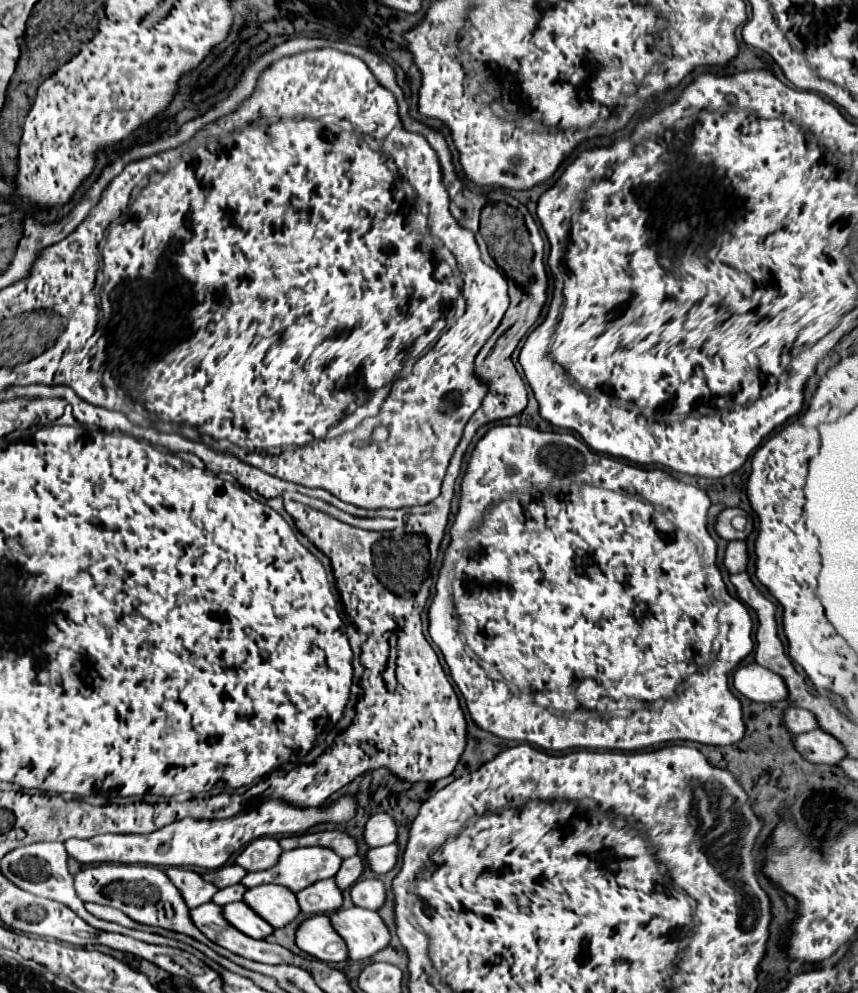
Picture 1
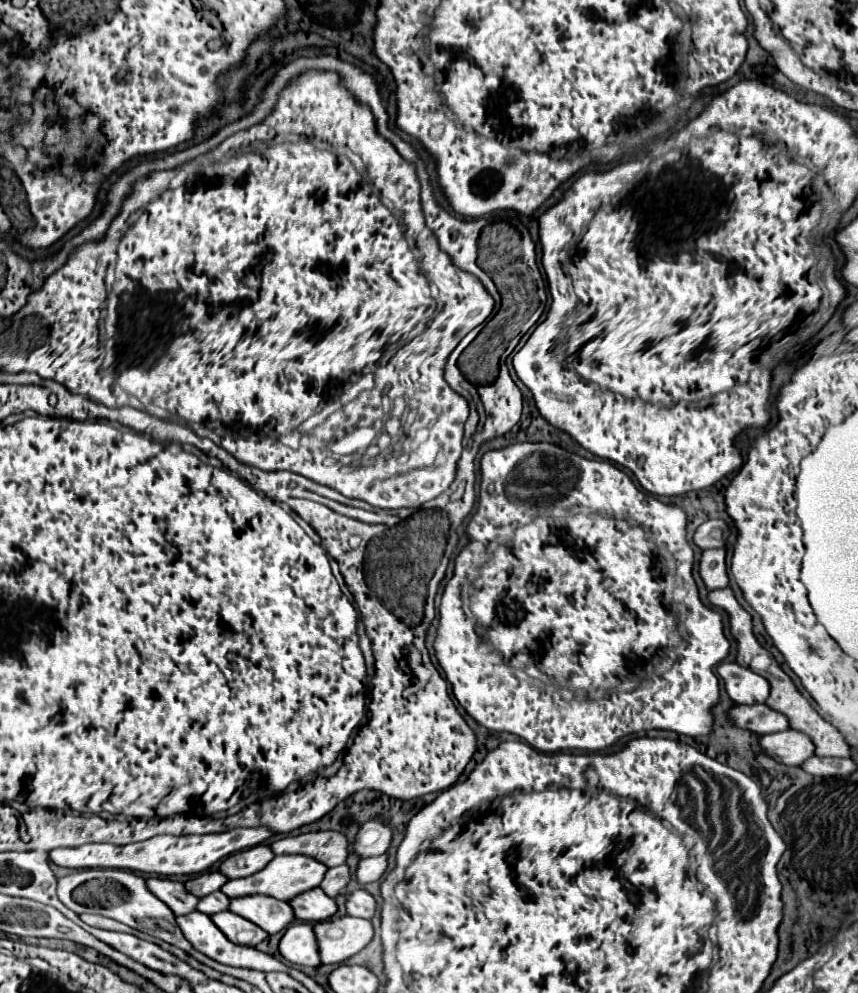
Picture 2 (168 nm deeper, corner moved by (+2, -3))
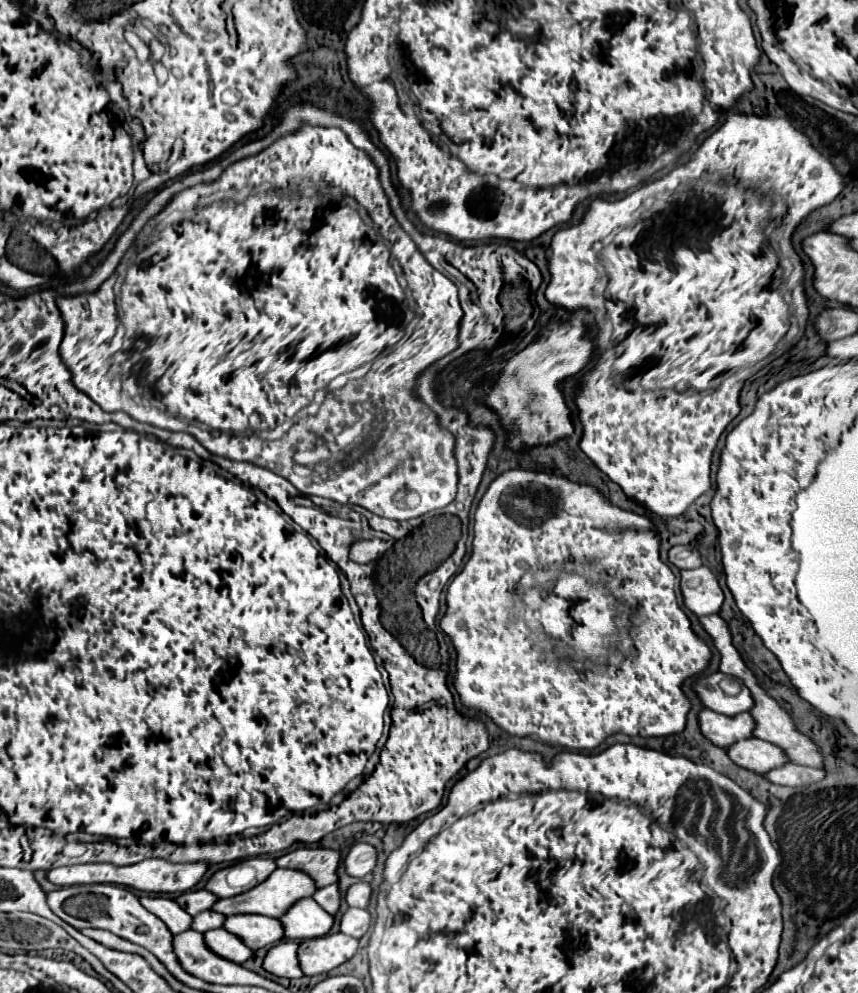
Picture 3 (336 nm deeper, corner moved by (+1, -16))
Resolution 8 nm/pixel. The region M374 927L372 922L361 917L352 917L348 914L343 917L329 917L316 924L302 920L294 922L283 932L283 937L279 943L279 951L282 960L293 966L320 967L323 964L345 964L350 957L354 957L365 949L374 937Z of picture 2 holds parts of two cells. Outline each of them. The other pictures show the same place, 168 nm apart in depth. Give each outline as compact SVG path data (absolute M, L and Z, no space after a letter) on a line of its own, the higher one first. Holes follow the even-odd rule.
M348 914L343 917L329 917L328 919L313 924L313 931L316 934L317 947L320 952L322 964L345 964L350 957L354 957L365 949L374 937L374 927L372 922L361 917L352 917Z
M302 920L294 922L283 932L279 943L282 960L293 966L320 967L323 965L317 947L313 923Z

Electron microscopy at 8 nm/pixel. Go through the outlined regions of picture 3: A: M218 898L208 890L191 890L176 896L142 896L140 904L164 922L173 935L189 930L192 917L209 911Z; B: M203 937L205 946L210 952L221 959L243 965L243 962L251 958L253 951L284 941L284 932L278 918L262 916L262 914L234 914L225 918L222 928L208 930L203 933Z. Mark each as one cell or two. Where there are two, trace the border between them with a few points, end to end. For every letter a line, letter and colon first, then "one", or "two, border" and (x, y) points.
A: two, border (173, 896), (174, 901), (192, 916)
B: two, border (222, 927), (234, 934), (252, 951)

